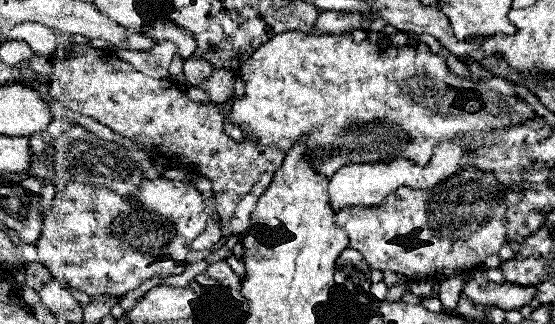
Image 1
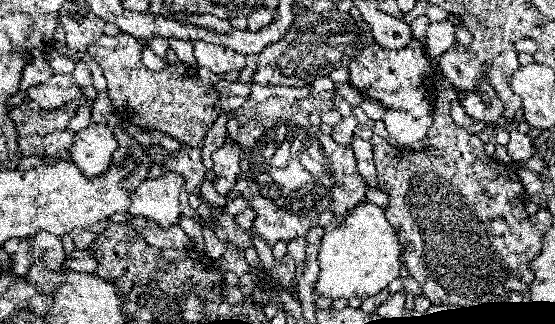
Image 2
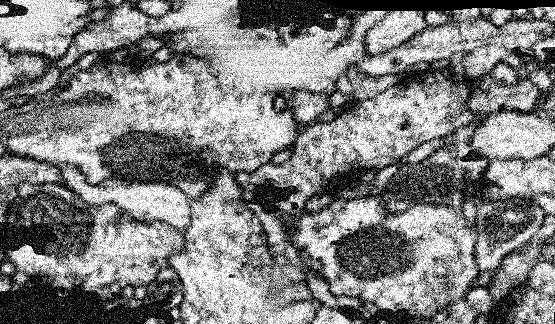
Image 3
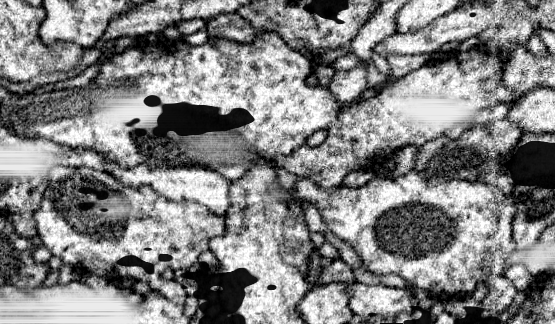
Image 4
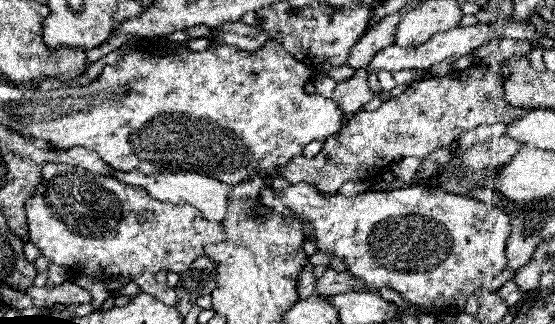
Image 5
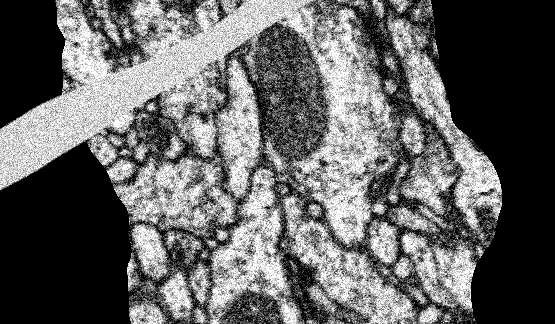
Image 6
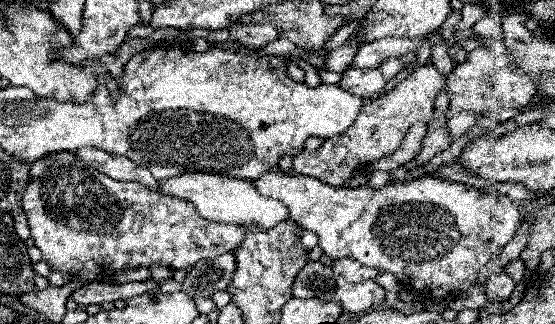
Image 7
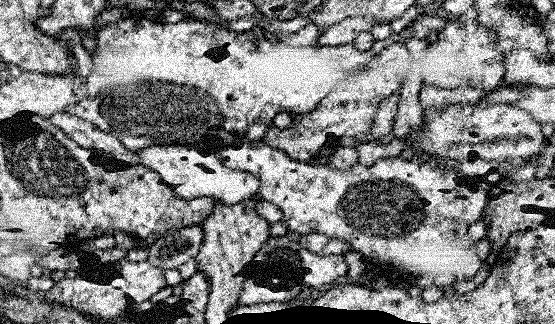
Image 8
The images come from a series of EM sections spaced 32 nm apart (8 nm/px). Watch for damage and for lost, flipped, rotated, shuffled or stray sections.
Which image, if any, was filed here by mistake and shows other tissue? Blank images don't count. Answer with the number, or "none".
2

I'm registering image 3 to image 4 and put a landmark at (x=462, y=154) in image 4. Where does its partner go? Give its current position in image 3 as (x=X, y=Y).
(x=426, y=177)

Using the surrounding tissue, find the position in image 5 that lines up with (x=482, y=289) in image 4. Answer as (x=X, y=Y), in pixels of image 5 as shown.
(x=474, y=305)

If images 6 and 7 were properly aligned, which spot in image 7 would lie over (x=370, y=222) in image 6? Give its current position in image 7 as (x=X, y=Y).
(x=339, y=90)

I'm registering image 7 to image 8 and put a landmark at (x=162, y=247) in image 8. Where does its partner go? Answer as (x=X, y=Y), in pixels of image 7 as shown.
(x=196, y=277)

